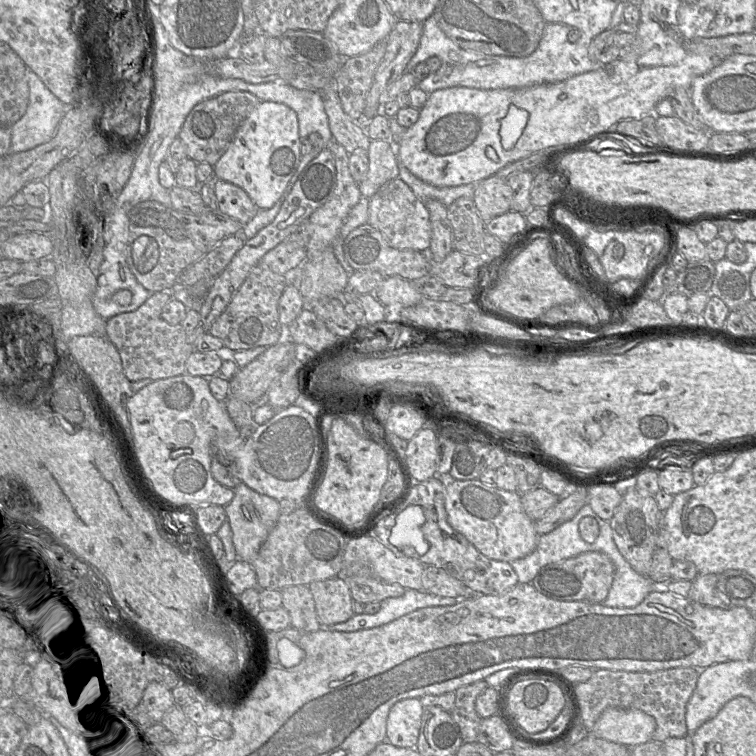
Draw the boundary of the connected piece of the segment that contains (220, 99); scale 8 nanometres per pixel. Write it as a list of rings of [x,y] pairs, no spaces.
[[[226,92],[194,106],[178,135],[187,148],[187,158],[197,164],[207,163],[214,166],[226,152],[240,125],[260,102],[248,92]]]

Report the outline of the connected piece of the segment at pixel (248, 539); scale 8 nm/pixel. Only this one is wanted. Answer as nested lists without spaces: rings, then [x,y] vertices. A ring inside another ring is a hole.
[[[243,482],[233,490],[233,499],[224,506],[226,518],[232,530],[232,542],[237,560],[251,562],[280,515],[279,501],[254,491]]]

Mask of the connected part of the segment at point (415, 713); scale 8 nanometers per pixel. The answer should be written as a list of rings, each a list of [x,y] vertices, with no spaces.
[[[406,698],[390,709],[386,725],[386,741],[397,747],[415,748],[424,706],[419,698]]]

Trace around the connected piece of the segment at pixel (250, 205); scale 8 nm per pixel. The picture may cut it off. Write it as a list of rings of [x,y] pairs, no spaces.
[[[217,179],[215,195],[217,210],[228,217],[238,220],[242,225],[247,224],[258,211],[257,206],[248,194],[232,183]]]

